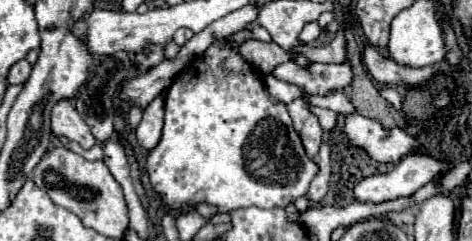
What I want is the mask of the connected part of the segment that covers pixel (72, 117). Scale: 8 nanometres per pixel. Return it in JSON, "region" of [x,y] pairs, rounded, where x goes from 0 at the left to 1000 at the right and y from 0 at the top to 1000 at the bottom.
{"region":[[[127,419],[110,461],[110,552],[136,560],[148,585],[169,593],[178,618],[191,618],[203,602],[199,560],[191,552],[191,527],[174,502],[165,461],[153,444],[148,419]]]}

